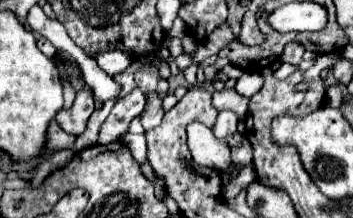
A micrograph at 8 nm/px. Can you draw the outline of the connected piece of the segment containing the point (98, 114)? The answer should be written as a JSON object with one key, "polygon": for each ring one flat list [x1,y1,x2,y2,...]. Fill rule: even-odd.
{"polygon":[[116,98,110,100,108,103,104,102,102,109,95,109,91,115,86,130,80,134,74,144,74,151,80,152,83,149,97,144,99,129,105,119,108,117,110,110,116,103]]}

